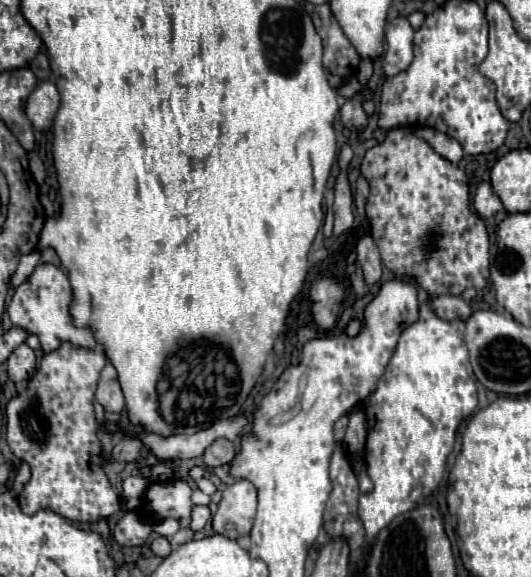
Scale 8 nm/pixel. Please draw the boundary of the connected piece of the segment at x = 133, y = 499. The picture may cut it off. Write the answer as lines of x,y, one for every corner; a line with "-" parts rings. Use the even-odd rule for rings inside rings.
126,477
122,483
122,495
124,495
124,503
126,509
136,509
136,505
142,503
142,495
146,489
146,481
142,477

